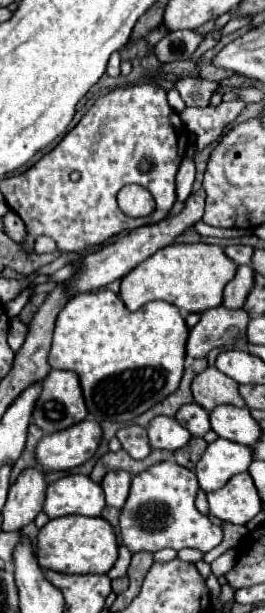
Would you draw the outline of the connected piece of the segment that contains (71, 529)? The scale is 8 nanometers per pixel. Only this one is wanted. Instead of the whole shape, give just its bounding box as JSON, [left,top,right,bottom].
[37,515,117,575]

